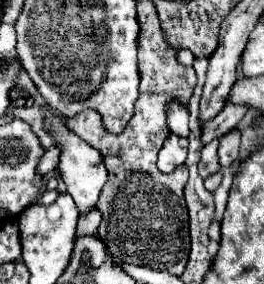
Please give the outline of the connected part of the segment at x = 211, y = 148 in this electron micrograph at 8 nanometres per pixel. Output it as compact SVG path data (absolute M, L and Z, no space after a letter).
M219 139L217 141L211 141L203 147L203 153L201 153L201 161L199 161L199 175L201 177L207 177L215 171L221 169L219 165L219 157L217 157L217 147L219 147Z

